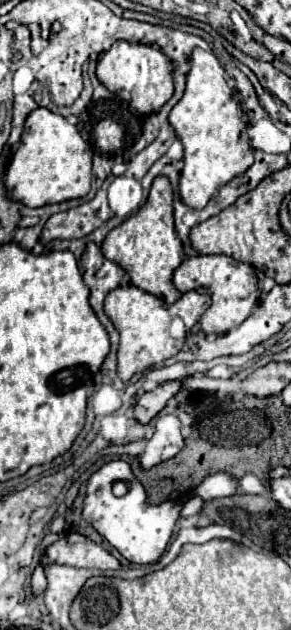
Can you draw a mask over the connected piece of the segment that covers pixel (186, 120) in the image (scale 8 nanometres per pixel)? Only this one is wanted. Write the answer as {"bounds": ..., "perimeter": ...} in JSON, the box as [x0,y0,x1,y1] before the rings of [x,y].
{"bounds":[168,48,254,210],"perimeter":[[[194,48],[192,68],[190,68],[188,80],[186,80],[186,92],[180,98],[180,102],[170,110],[168,120],[184,146],[184,168],[180,172],[180,188],[178,190],[180,190],[180,198],[186,206],[198,208],[198,210],[204,208],[218,188],[222,188],[226,182],[240,176],[254,164],[254,148],[250,146],[250,140],[246,134],[248,124],[246,124],[244,112],[242,112],[240,104],[234,100],[232,90],[226,82],[226,72],[212,50]]]}

